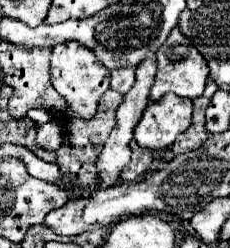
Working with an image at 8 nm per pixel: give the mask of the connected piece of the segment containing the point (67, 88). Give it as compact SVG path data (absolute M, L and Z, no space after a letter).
M77 41L55 45L50 57L50 72L51 85L63 99L67 99L71 111L79 113L81 117L95 115L99 99L109 89L109 69L103 63L99 63L95 53L91 53L85 45Z

